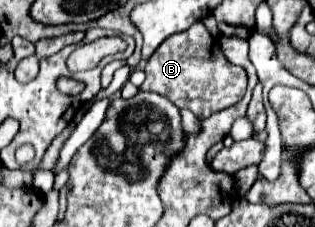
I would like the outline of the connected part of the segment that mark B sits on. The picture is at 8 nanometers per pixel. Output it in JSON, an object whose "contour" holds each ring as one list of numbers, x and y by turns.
{"contour":[[201,21,157,47,145,65,145,81,139,89,159,93,177,107,191,109,199,119,205,119,219,111,219,105,233,105,233,91,247,91,247,71,225,59,219,41]]}

